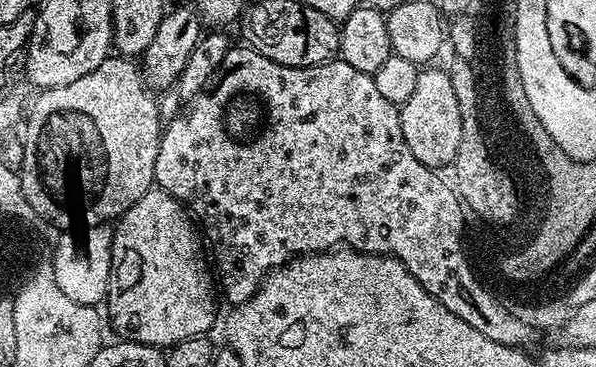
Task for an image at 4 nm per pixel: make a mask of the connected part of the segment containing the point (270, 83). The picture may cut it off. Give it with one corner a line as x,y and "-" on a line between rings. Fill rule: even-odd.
229,49
228,55
222,60
218,71
219,77
215,79
214,85
191,99
189,106
192,107
185,114
184,111
177,113
176,117
163,127
158,160
154,164
155,185
178,199
181,206
185,207
189,215
198,223
198,230
206,243
206,254
210,259
219,293
223,297
225,294
230,300
229,303
246,304
251,298
256,297
256,291
263,287
266,275
273,268
279,268
291,262
297,255
312,256
317,252
331,251
343,244
368,256
397,258
400,265
405,266
408,273
414,276
414,280
422,284
424,290
430,292
432,298
437,298
440,305
459,321
470,324
470,328
480,333
481,338
494,340
497,346
524,348
528,342
530,327
517,317
506,316
502,304
498,304
495,293
491,289
488,291
476,279
477,271
474,266
464,260
468,251
464,244
466,207
460,195
449,179
447,182
446,179
439,178
436,175
439,173
433,167
424,166
416,159
414,152
410,152
410,144
406,144
406,136
402,136
398,106
386,100
381,92
378,92
373,75
358,72
358,68
350,68
350,64
339,60
324,62
320,66
283,66
262,56
257,50
243,49

